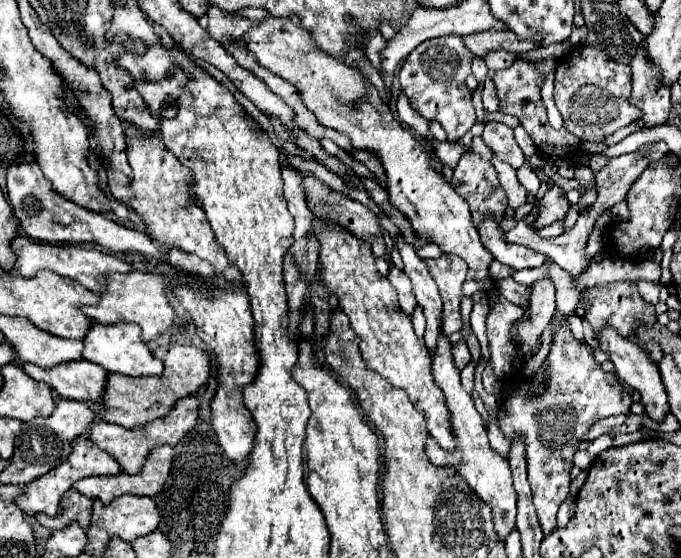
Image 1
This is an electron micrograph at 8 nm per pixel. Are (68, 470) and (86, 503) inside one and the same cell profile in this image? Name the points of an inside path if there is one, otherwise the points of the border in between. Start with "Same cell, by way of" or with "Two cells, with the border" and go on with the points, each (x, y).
Two cells, with the border (33, 514), (44, 513), (51, 517), (55, 516), (57, 513), (59, 513), (60, 500), (63, 498), (63, 495), (68, 490), (72, 489)

